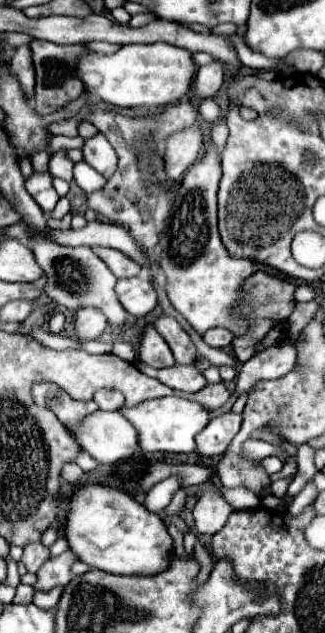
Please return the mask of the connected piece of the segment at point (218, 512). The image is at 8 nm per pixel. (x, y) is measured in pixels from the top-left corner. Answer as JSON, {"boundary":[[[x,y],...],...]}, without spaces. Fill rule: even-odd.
{"boundary":[[[206,484],[202,498],[198,500],[198,504],[194,508],[196,532],[200,532],[200,534],[220,532],[232,512],[234,512],[234,508],[214,490],[214,486]]]}

